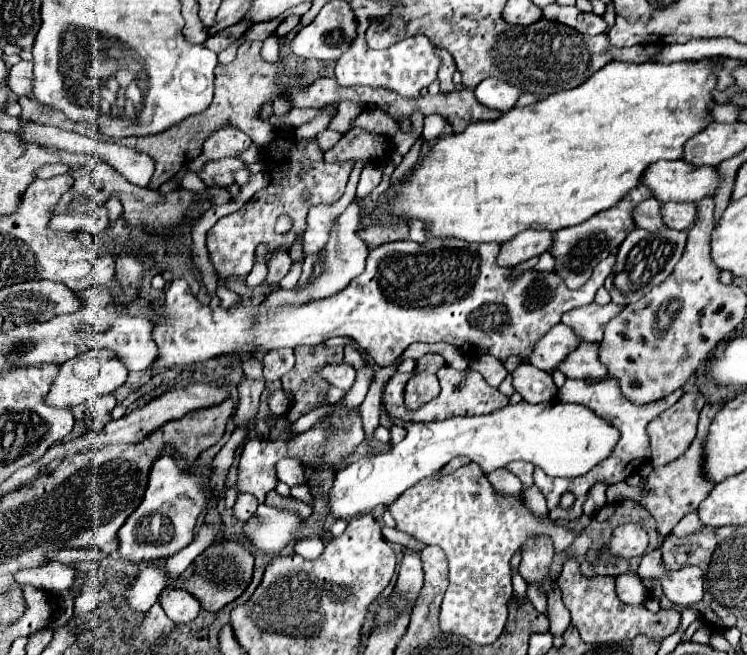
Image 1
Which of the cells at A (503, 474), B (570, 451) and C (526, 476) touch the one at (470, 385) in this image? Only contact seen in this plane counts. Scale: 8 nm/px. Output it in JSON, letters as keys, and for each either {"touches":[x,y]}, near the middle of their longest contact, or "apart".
{"A":"apart","B":{"touches":[447,418]},"C":"apart"}

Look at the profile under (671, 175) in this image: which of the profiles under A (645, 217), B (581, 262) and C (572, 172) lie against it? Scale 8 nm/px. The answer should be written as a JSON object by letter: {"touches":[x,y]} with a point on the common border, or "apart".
{"A":{"touches":[657,199]},"B":{"touches":[647,188]},"C":{"touches":[654,162]}}

